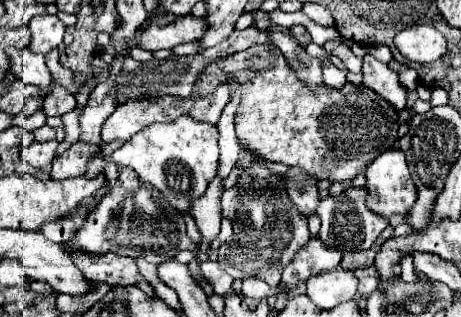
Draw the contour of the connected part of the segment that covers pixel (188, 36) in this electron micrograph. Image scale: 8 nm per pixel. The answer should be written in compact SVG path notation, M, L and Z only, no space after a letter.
M162 16L162 18L150 18L142 22L142 38L140 38L140 48L148 52L156 50L172 50L178 44L184 42L194 42L200 40L202 34L206 32L206 20L204 18L194 18L194 16Z

